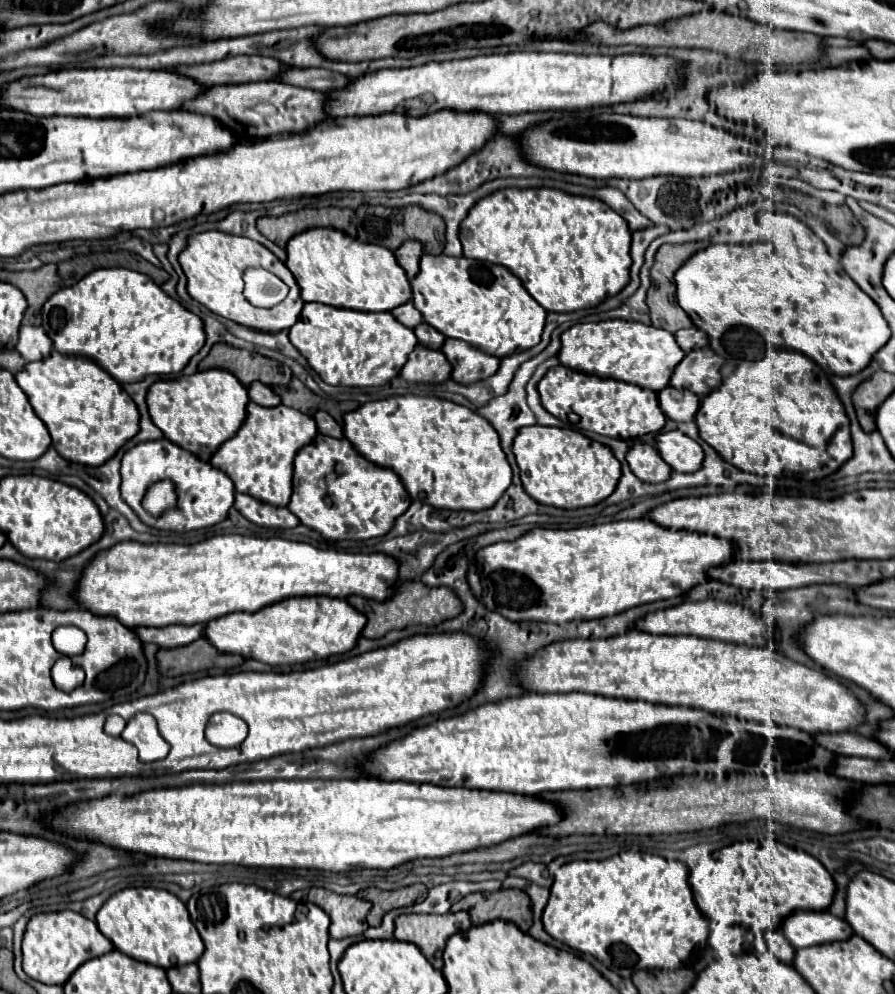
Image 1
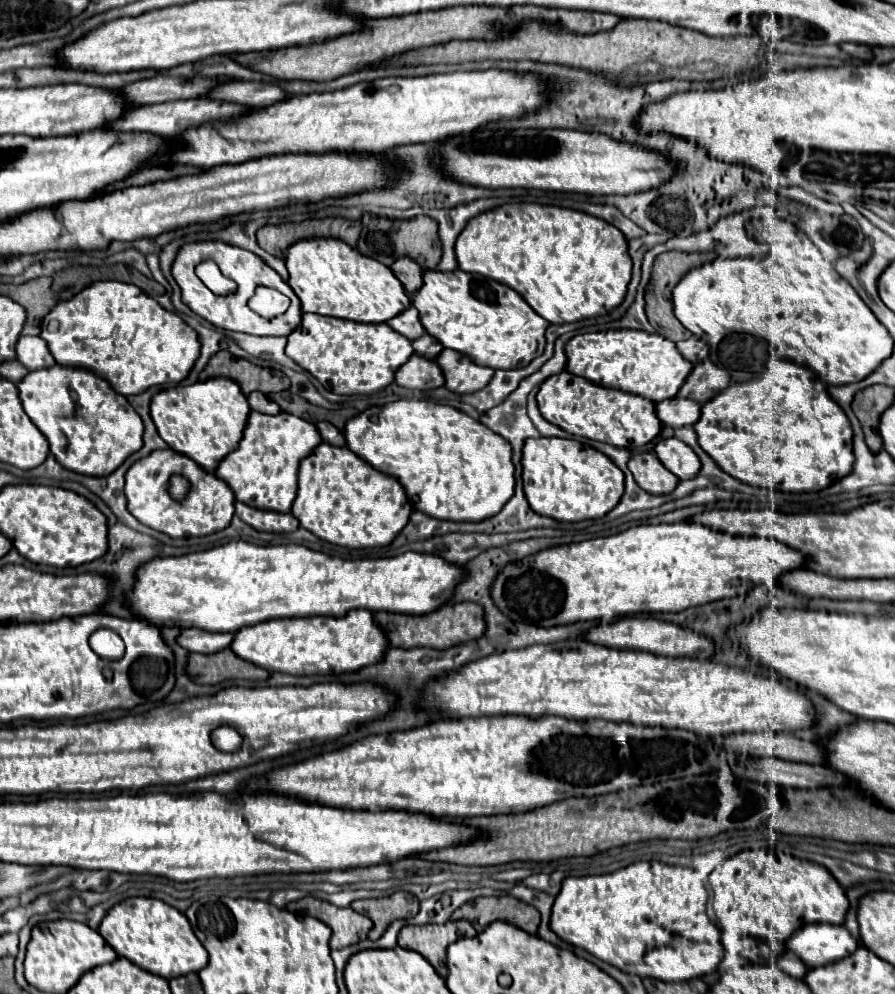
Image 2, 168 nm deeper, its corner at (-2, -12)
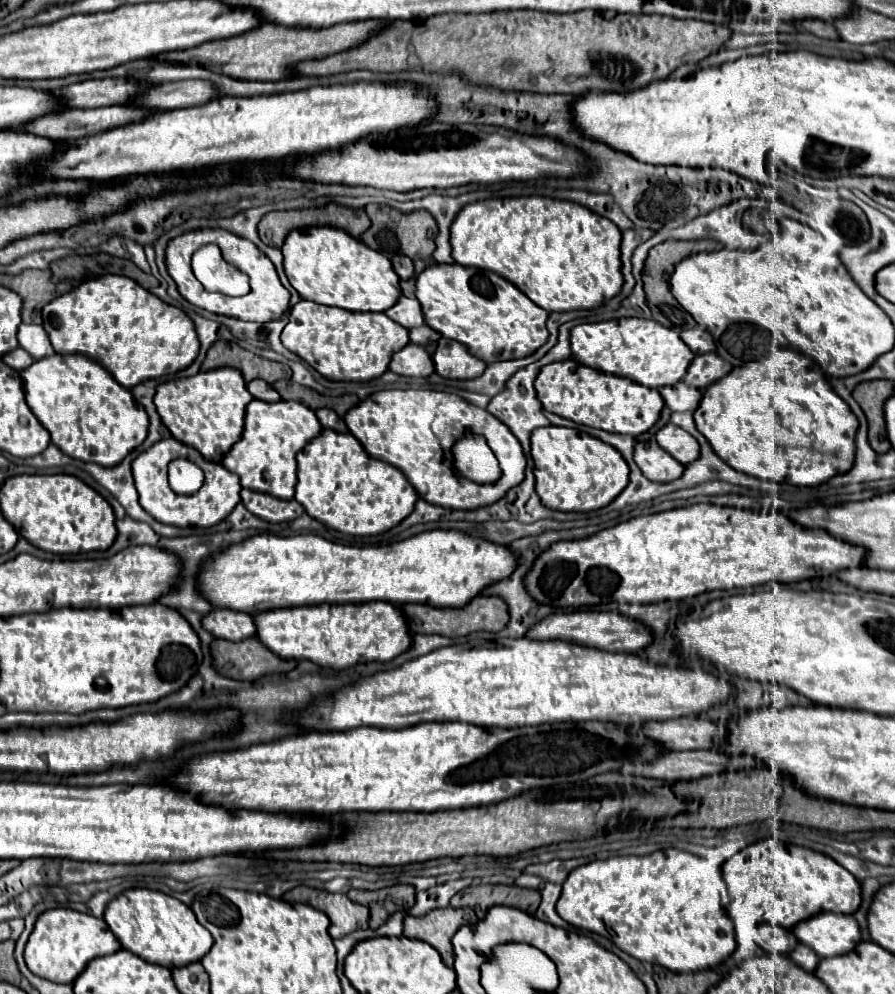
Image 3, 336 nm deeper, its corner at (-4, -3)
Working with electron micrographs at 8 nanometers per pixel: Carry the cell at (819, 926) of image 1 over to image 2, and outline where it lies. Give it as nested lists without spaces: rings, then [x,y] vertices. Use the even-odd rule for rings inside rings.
[[[805,924],[787,940],[787,950],[795,952],[809,968],[817,968],[851,956],[857,950],[857,940],[845,926]]]

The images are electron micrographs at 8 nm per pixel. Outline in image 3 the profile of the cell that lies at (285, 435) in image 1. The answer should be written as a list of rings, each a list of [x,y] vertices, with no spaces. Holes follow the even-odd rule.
[[[253,399],[247,405],[243,437],[225,455],[223,465],[233,473],[237,471],[243,489],[267,493],[277,499],[293,499],[295,485],[297,485],[295,455],[321,431],[323,427],[317,421],[315,413],[297,401],[267,403],[267,401]]]

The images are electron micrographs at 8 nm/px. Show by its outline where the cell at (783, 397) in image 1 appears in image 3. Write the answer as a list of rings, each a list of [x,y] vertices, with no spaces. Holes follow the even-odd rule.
[[[769,343],[765,351],[761,351],[761,347],[753,347],[745,367],[733,367],[725,379],[713,383],[713,387],[707,387],[695,411],[695,425],[711,443],[713,451],[735,471],[753,475],[757,479],[777,483],[785,481],[801,487],[821,485],[853,467],[855,431],[859,427],[853,411],[833,391],[821,373],[821,367],[817,367],[813,359],[773,343]]]

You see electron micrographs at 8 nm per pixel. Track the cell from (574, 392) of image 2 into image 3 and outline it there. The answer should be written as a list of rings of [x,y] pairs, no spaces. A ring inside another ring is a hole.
[[[573,359],[545,365],[537,375],[535,389],[545,411],[571,419],[575,423],[603,429],[609,433],[641,435],[649,431],[663,409],[663,399],[659,391],[641,387],[625,377],[613,377],[595,369],[589,369]]]

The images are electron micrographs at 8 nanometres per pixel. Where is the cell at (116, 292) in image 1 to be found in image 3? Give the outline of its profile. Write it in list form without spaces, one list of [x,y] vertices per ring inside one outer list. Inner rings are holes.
[[[101,275],[43,307],[43,329],[61,355],[81,353],[101,363],[117,383],[131,389],[145,379],[183,371],[199,351],[193,321],[123,275]]]

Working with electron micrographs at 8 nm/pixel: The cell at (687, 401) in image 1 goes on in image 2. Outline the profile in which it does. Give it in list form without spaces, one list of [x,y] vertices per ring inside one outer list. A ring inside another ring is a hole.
[[[675,396],[671,400],[663,400],[655,404],[657,408],[657,416],[663,424],[671,426],[671,428],[681,428],[681,426],[691,426],[699,420],[701,416],[701,406],[683,398],[683,396]]]

